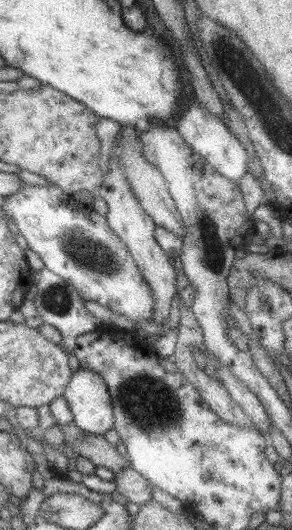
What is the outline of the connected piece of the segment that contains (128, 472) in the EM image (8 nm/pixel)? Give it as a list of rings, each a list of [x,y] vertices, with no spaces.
[[[131,467],[122,468],[120,471],[113,472],[113,475],[111,481],[114,482],[118,493],[128,502],[140,506],[152,500],[152,487],[149,481]]]

